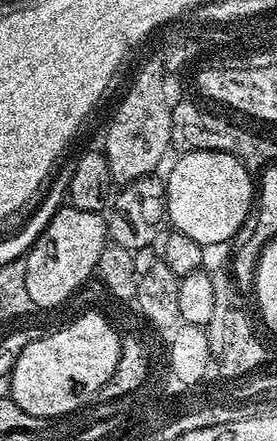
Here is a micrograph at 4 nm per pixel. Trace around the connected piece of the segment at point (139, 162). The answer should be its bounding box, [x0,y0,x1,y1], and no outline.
[101,72,172,185]

